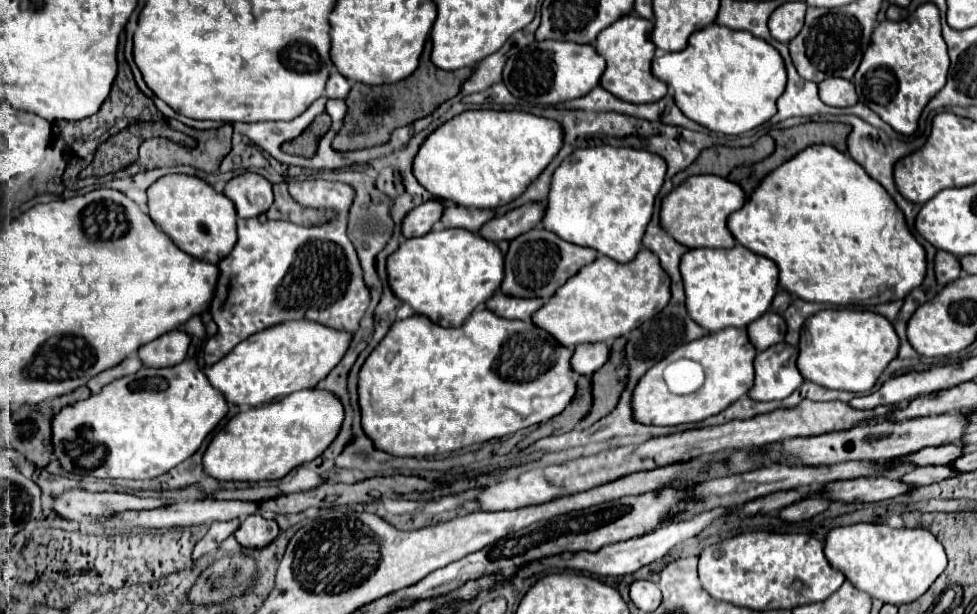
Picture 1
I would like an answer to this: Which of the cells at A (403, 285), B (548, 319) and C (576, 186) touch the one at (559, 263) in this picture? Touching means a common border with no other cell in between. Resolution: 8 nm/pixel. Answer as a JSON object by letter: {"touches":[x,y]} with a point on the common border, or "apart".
{"A":{"touches":[503,273]},"B":{"touches":[571,277]},"C":{"touches":[569,241]}}

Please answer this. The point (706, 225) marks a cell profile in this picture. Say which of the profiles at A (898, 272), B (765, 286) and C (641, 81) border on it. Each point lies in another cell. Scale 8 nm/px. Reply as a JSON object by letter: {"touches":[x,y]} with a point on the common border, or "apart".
{"A":{"touches":[727,219]},"B":{"touches":[713,247]},"C":"apart"}

